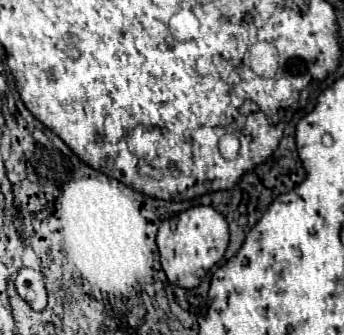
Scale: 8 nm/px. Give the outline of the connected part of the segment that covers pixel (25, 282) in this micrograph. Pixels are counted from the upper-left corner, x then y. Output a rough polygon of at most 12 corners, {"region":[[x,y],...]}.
{"region":[[22,268],[18,294],[42,312],[47,292],[40,271]]}

